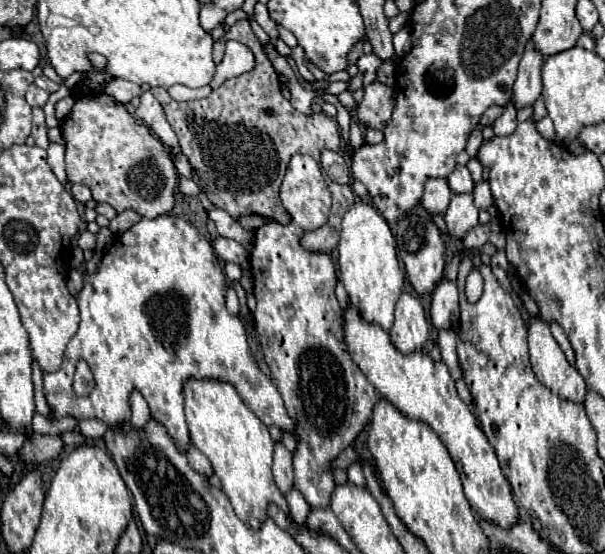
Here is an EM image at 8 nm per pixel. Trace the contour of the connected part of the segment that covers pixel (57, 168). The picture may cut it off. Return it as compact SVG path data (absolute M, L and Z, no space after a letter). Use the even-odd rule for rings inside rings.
M51 144L49 148L47 148L47 152L49 152L49 164L51 164L51 168L53 168L53 172L57 174L57 178L65 184L67 182L67 176L65 176L65 148L61 146L61 144Z

